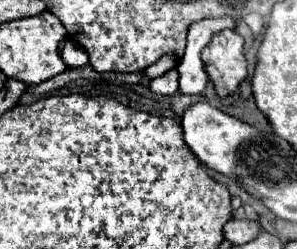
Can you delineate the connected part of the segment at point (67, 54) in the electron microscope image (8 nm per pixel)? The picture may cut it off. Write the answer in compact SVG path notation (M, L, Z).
M66 38L61 57L69 69L84 67L89 63L89 57L83 47Z

